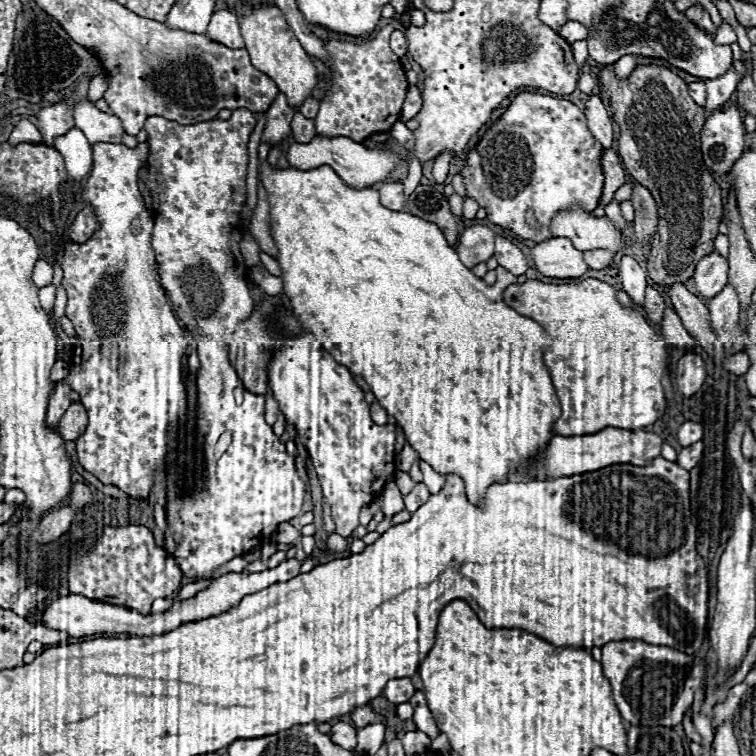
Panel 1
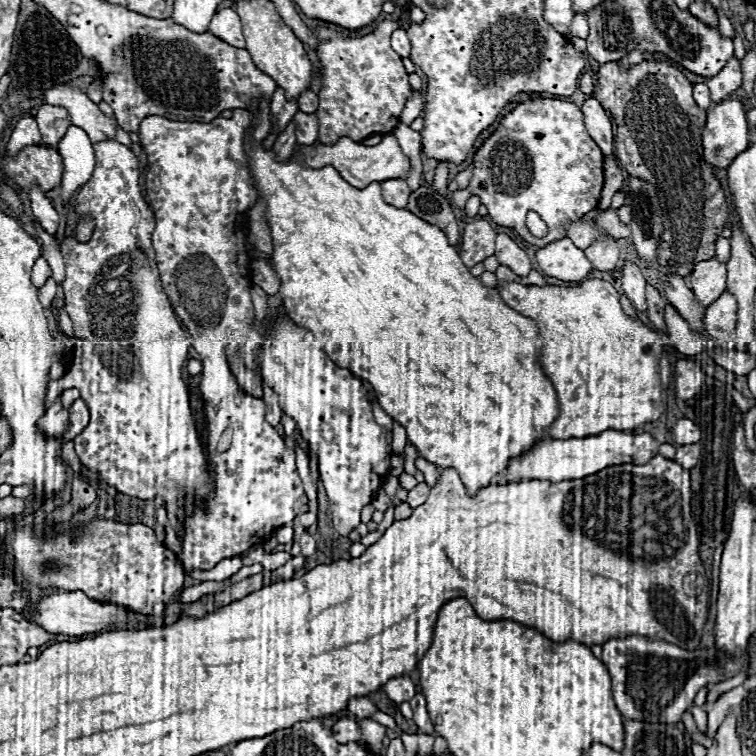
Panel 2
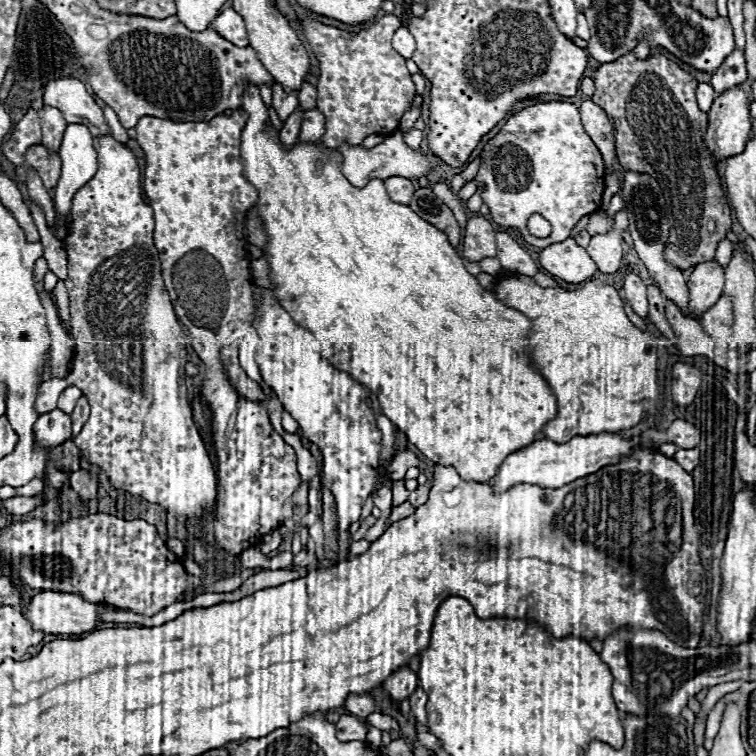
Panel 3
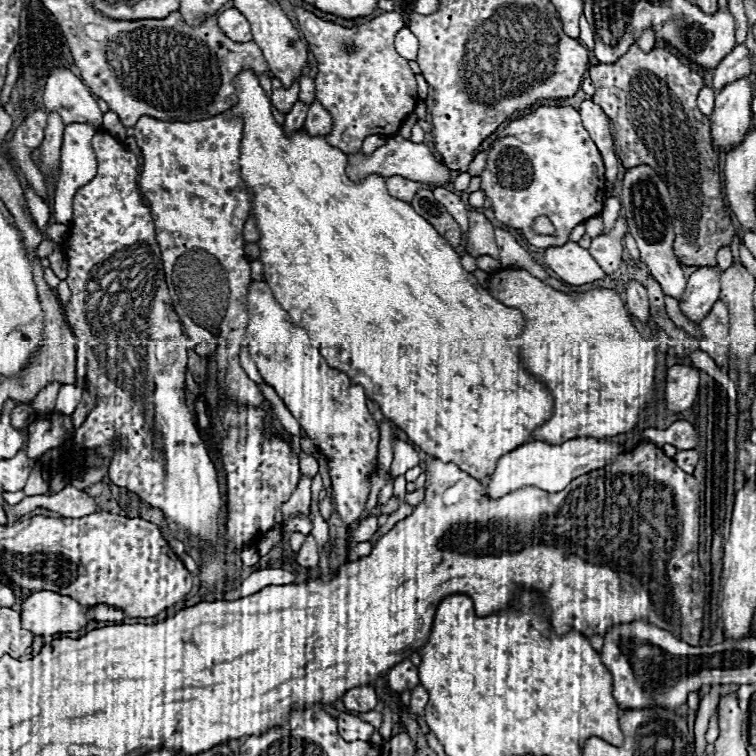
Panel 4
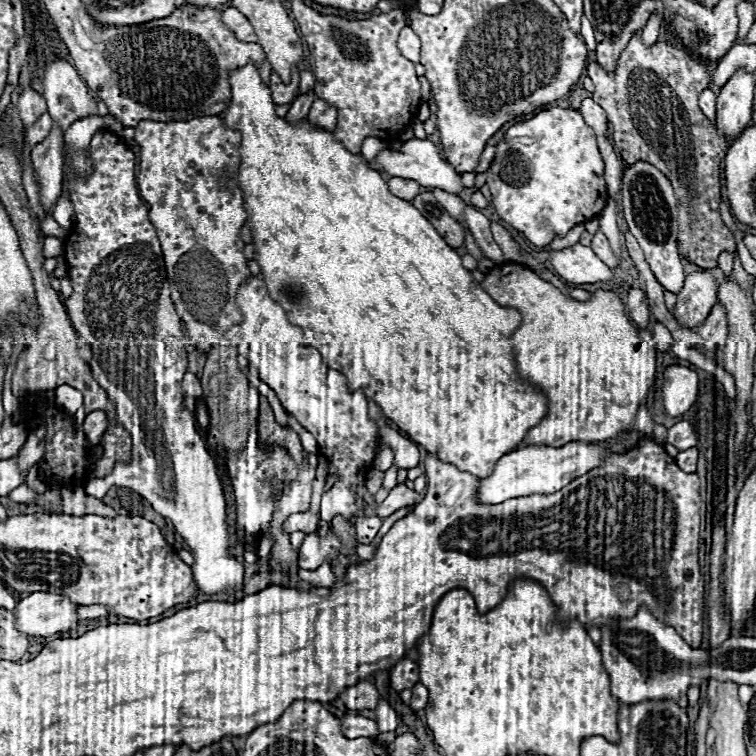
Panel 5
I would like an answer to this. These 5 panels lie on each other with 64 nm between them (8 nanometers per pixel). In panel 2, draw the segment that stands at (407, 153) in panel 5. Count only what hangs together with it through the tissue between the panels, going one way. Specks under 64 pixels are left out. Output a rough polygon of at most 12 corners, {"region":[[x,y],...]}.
{"region":[[344,136],[296,146],[308,168],[332,164],[354,188],[406,178],[410,160],[398,140],[376,146]]}

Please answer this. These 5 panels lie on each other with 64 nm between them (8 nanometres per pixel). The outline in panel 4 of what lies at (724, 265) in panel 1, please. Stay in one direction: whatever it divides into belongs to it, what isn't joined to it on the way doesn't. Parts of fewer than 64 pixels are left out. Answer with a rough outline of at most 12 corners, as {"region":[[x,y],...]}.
{"region":[[700,266],[680,310],[700,322],[720,298],[720,268]]}

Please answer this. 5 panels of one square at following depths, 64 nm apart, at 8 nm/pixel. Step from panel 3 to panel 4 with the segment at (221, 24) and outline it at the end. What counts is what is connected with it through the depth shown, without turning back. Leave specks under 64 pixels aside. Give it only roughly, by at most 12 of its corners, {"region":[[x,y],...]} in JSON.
{"region":[[228,8],[218,16],[220,30],[238,44],[252,40],[248,20]]}

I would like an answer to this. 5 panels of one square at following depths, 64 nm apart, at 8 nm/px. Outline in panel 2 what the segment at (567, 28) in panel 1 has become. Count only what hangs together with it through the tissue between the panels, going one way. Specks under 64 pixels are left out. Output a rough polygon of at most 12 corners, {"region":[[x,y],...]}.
{"region":[[582,14],[572,18],[566,38],[586,38],[588,22]]}

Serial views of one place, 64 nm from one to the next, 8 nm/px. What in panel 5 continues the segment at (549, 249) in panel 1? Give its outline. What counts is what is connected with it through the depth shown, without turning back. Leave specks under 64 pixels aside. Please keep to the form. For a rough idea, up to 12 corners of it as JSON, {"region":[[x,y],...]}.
{"region":[[588,246],[552,250],[558,276],[572,284],[612,278]]}

